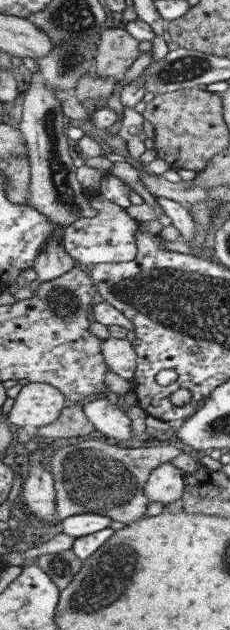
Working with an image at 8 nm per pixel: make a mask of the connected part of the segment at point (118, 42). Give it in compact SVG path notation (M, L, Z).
M103 29L99 34L96 74L102 78L123 75L140 55L138 41L124 29Z

